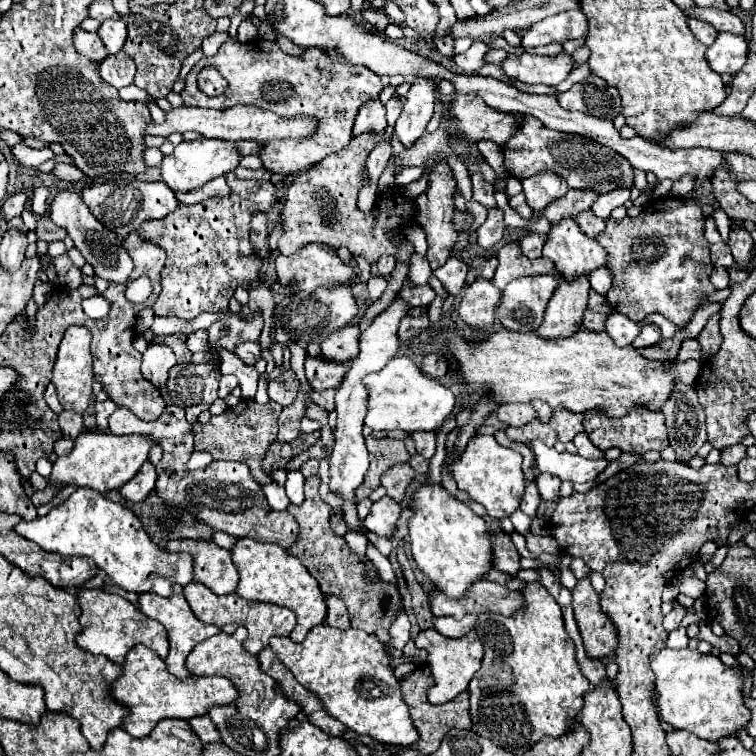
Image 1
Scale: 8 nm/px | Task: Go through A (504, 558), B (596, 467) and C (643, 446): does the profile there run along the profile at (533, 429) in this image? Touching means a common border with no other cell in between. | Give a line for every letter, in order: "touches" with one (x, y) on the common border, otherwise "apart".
A: apart
B: touches (541, 441)
C: touches (582, 421)

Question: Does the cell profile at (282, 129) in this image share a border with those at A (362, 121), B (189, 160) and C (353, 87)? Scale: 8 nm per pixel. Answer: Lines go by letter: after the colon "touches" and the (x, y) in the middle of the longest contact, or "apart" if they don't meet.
A: apart
B: touches (219, 139)
C: touches (269, 111)

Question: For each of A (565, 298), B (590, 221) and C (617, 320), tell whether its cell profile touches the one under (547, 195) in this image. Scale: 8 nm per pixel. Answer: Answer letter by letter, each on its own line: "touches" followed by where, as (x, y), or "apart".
A: apart
B: apart
C: apart

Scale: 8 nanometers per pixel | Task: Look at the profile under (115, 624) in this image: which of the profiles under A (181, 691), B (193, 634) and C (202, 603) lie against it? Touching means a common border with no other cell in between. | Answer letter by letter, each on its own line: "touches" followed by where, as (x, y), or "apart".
A: touches (147, 647)
B: touches (161, 625)
C: apart

